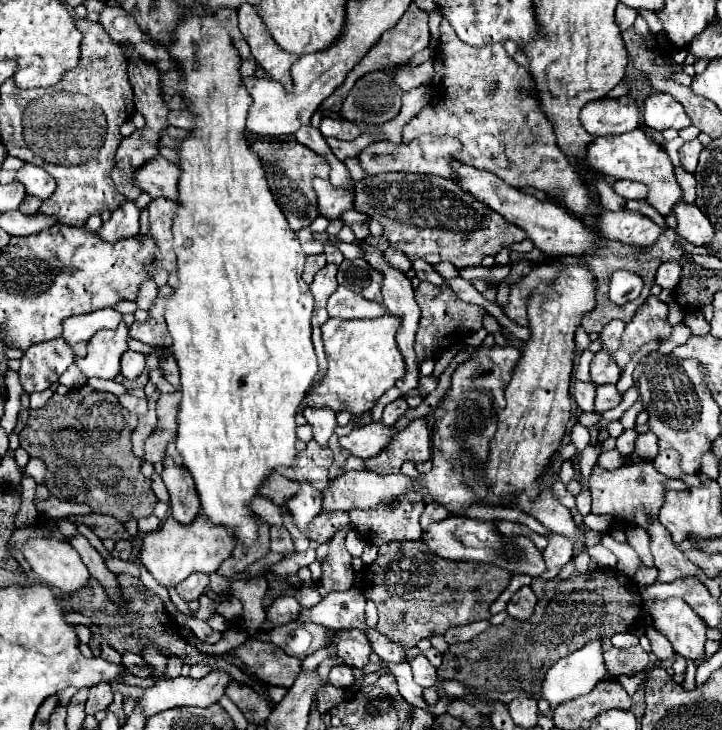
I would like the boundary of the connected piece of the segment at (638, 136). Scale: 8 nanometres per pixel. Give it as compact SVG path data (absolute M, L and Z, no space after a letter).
M640 127L634 131L622 133L618 137L604 137L590 143L586 149L586 165L608 179L630 179L630 181L644 183L648 187L646 203L650 203L664 217L672 211L672 207L678 201L682 201L682 191L676 183L674 165L668 153L664 151L664 147L652 141Z

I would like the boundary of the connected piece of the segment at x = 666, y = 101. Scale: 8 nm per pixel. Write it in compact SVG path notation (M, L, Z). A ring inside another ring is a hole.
M652 93L644 101L642 117L644 117L644 123L656 131L664 131L668 127L680 131L692 125L684 107L672 95L664 95L664 93Z

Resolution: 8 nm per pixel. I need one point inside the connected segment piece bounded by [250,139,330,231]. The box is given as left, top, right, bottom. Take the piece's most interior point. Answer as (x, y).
(290, 166)

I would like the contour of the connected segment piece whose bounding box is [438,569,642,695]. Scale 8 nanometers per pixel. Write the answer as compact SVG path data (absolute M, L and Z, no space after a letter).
M596 569L582 575L572 573L566 581L550 579L542 583L536 577L532 589L538 603L530 619L516 621L508 617L502 625L490 625L472 641L450 645L442 655L438 677L460 679L480 693L524 691L536 695L550 663L582 649L590 641L602 641L604 637L632 629L642 611L642 595L634 579L612 569Z

